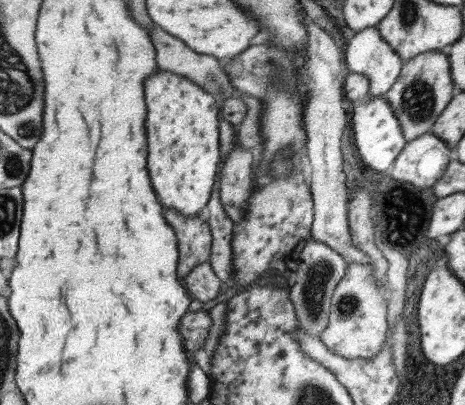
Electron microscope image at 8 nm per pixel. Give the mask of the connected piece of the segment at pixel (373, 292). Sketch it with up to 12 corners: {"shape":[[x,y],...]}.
{"shape":[[347,263],[317,338],[343,358],[383,346],[386,297],[371,265]]}

